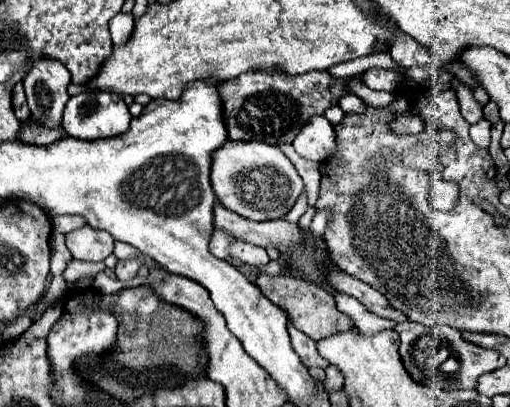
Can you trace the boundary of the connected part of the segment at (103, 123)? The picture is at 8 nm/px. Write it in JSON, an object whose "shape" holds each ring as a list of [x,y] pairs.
{"shape":[[[87,91],[67,101],[67,107],[63,113],[63,131],[71,137],[93,141],[93,139],[121,135],[125,127],[129,127],[129,121],[131,121],[131,113],[121,95],[107,93],[107,91]]]}

